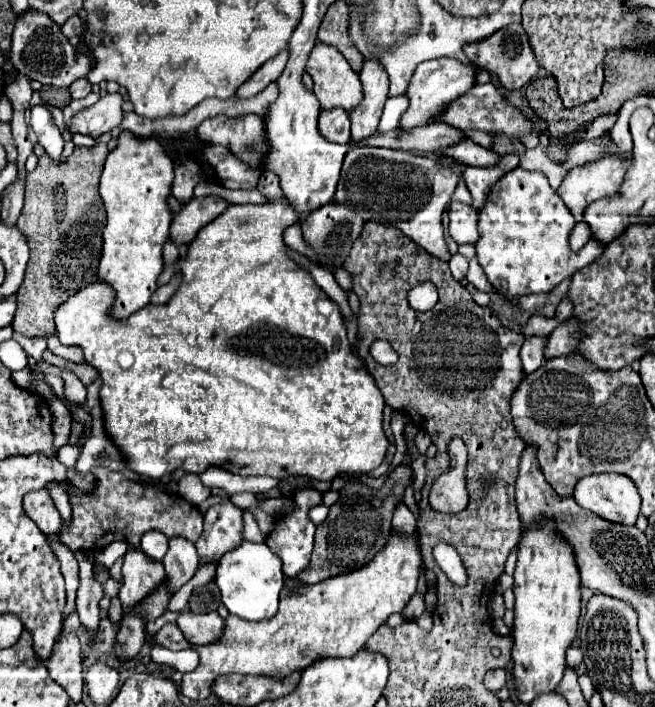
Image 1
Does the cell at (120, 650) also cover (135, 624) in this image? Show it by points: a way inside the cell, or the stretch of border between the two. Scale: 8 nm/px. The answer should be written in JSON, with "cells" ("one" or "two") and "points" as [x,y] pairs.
{"cells":"one","points":[[129,648]]}

